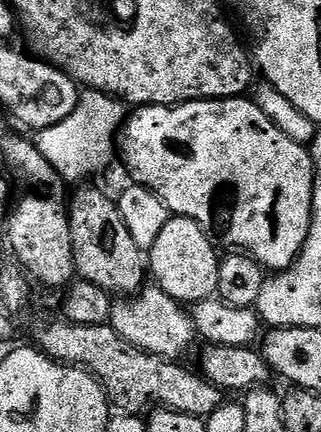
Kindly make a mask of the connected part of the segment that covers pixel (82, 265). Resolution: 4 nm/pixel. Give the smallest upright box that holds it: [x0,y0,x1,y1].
[67,185,146,297]

